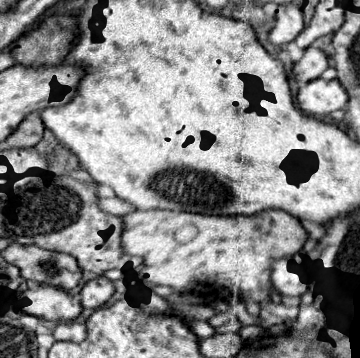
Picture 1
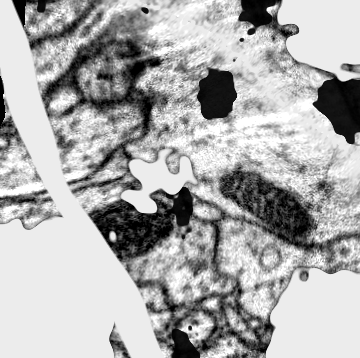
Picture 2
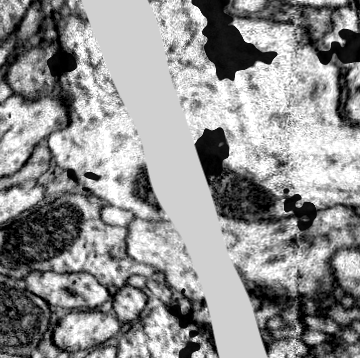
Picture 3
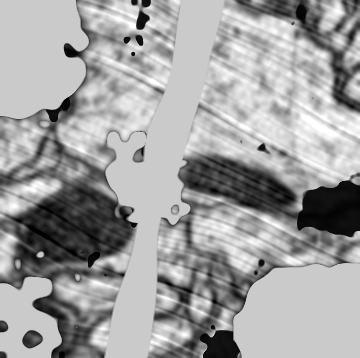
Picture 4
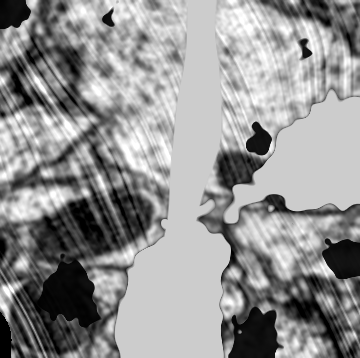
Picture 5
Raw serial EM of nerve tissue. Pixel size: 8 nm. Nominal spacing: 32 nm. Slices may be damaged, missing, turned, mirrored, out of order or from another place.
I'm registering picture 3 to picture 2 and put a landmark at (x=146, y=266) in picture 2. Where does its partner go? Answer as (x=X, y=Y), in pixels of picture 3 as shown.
(x=70, y=261)

